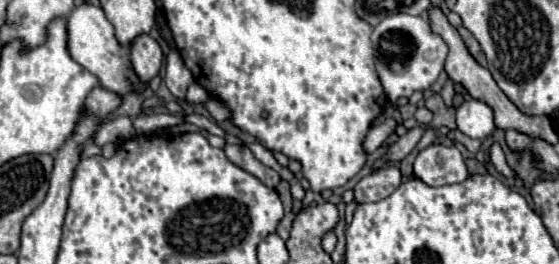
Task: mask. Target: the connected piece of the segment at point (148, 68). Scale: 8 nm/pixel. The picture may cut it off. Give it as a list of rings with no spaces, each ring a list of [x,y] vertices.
[[[139,34],[129,46],[129,54],[131,54],[131,64],[143,82],[149,82],[159,72],[163,62],[163,52],[161,46],[149,34]]]

